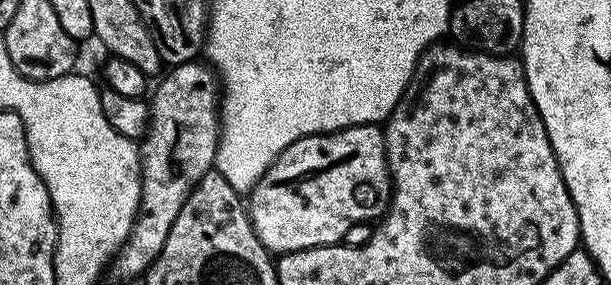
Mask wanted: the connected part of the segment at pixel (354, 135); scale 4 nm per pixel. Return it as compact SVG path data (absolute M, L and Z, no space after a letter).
M374 123L344 127L341 131L325 131L322 135L307 135L294 141L268 166L246 199L248 217L258 241L277 256L339 244L351 227L379 220L390 204L392 174L388 168L384 133Z

